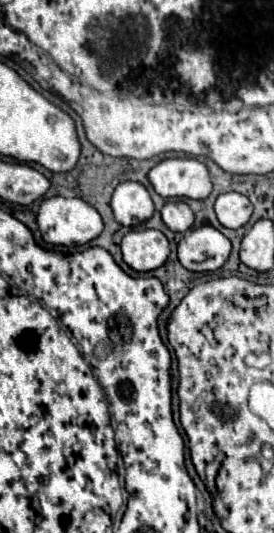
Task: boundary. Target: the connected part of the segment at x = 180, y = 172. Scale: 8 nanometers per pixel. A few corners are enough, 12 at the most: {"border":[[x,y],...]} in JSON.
{"border":[[166,158],[148,172],[164,198],[202,200],[212,192],[196,158]]}

